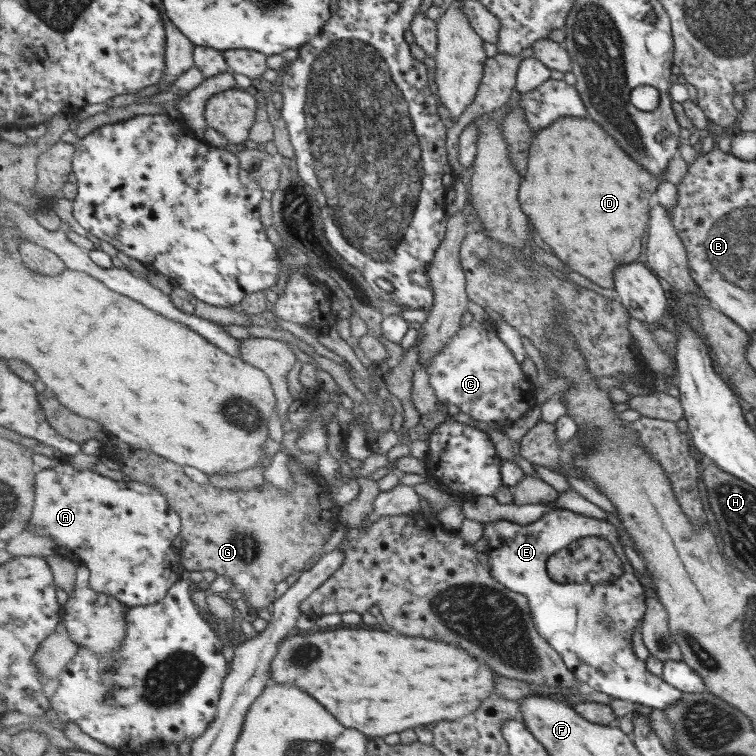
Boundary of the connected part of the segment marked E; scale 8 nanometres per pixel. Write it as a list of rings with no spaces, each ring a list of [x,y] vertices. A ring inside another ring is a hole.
[[[557,508],[547,512],[543,519],[538,522],[521,525],[519,521],[499,520],[483,524],[487,546],[485,550],[491,557],[491,574],[499,579],[500,583],[517,593],[525,595],[530,602],[530,610],[534,618],[535,626],[543,635],[543,638],[550,642],[556,651],[562,656],[569,670],[574,671],[579,680],[586,682],[590,687],[599,692],[611,695],[615,699],[630,701],[633,705],[645,705],[651,709],[667,710],[671,706],[681,701],[685,693],[668,683],[661,676],[655,676],[647,670],[645,662],[635,656],[631,646],[631,636],[635,628],[643,626],[643,618],[647,614],[647,590],[643,586],[639,576],[635,574],[635,568],[631,566],[629,558],[625,556],[623,544],[619,543],[619,535],[615,526],[607,521],[587,518],[572,512],[571,510]],[[597,536],[605,538],[614,546],[618,547],[623,562],[625,573],[614,579],[607,580],[605,584],[593,584],[584,582],[583,584],[559,584],[552,580],[547,572],[547,561],[551,555],[569,546],[573,541]]]

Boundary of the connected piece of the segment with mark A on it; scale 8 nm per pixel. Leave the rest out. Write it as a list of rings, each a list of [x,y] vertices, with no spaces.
[[[65,458],[51,459],[50,468],[37,470],[36,499],[29,530],[49,535],[57,545],[77,552],[89,567],[91,588],[99,594],[117,598],[129,607],[152,605],[163,600],[177,582],[177,562],[179,578],[187,572],[186,566],[181,566],[181,560],[177,560],[181,558],[181,549],[173,544],[181,532],[181,515],[173,510],[167,495],[147,483],[112,480],[91,467],[78,470]]]

